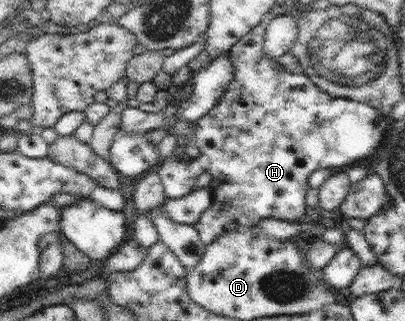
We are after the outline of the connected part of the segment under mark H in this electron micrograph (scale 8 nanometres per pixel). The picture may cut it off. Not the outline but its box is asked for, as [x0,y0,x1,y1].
[189,24,389,246]

